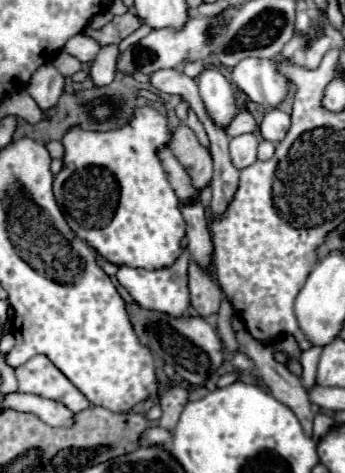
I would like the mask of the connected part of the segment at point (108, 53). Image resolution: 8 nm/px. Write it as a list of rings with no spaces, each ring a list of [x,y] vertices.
[[[104,45],[100,47],[92,67],[90,67],[90,77],[94,85],[108,85],[114,79],[116,73],[116,59],[118,59],[118,45]]]

